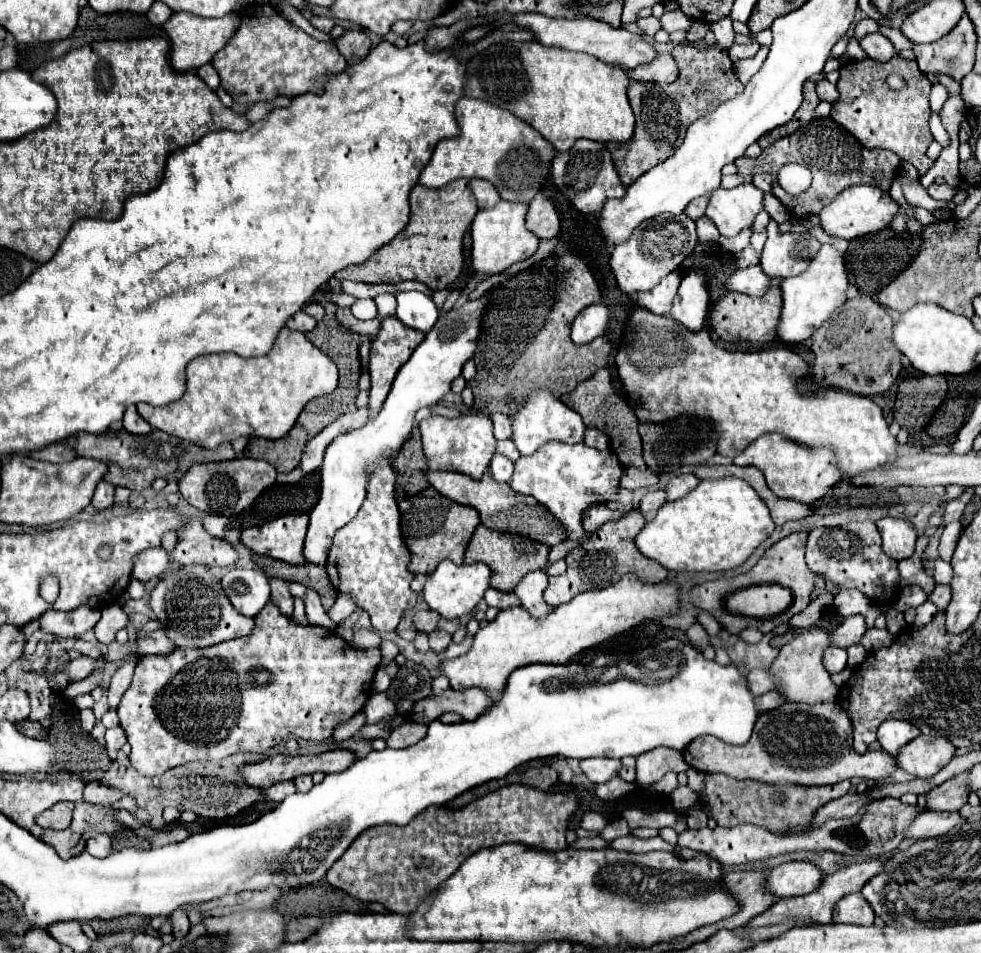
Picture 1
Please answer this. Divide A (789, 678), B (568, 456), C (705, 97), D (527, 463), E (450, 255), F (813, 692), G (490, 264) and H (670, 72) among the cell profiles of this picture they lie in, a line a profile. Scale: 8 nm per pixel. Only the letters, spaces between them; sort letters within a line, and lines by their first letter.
A F
B D
C
E
G
H

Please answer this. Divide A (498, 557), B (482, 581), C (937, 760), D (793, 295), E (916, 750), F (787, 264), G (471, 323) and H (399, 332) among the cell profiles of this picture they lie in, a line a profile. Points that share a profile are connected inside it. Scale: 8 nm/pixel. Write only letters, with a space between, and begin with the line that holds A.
A
B
C E
D
F
G
H

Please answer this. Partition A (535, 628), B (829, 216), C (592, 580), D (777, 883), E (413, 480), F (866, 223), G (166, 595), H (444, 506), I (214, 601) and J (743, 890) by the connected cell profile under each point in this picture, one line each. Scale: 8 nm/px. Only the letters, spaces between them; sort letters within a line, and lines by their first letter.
A
B F
C
D
E
G I
H
J

